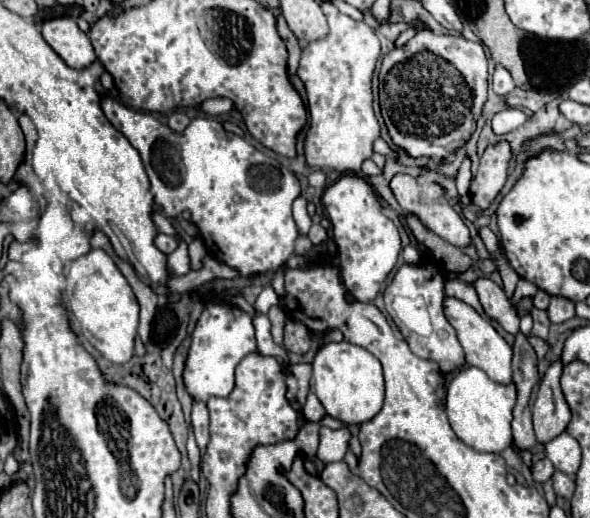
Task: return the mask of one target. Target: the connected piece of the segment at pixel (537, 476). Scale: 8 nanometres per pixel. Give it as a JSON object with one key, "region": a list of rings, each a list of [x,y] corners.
{"region":[[[548,457],[540,459],[540,461],[534,465],[534,469],[532,469],[532,477],[534,477],[534,481],[538,481],[538,483],[548,481],[548,479],[552,477],[552,473],[554,473],[554,465],[552,465],[552,461],[550,461]]]}

